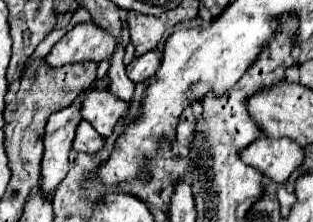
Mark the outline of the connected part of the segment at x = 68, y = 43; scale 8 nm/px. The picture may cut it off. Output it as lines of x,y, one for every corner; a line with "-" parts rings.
80,23
68,31
50,51
48,65
60,67
64,63
78,63
84,59
104,61
116,49
116,39
100,29
96,23

